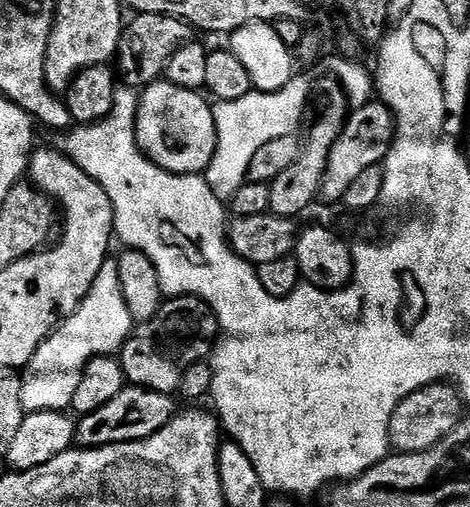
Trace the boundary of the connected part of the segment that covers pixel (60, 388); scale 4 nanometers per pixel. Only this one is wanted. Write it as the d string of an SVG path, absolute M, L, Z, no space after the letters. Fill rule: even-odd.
M110 257L105 260L103 269L99 269L99 277L95 277L87 297L75 313L39 345L35 357L24 368L21 404L26 412L65 411L72 404L85 366L100 355L116 356L134 326L131 313L127 313L127 301L123 301L123 289L119 289L117 260Z

